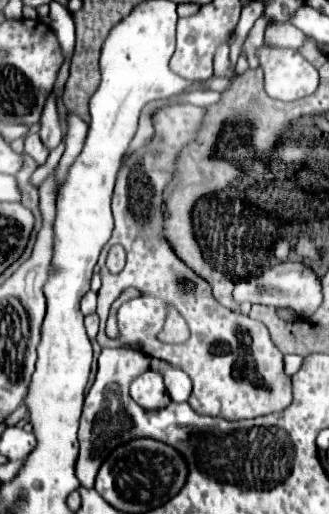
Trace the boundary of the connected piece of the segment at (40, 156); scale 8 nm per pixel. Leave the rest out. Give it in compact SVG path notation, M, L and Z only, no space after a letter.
M30 134L30 136L26 138L24 152L30 154L30 156L38 162L38 166L42 166L42 164L46 162L46 158L48 158L48 150L46 150L44 144L40 142L40 136L38 136L38 134Z

